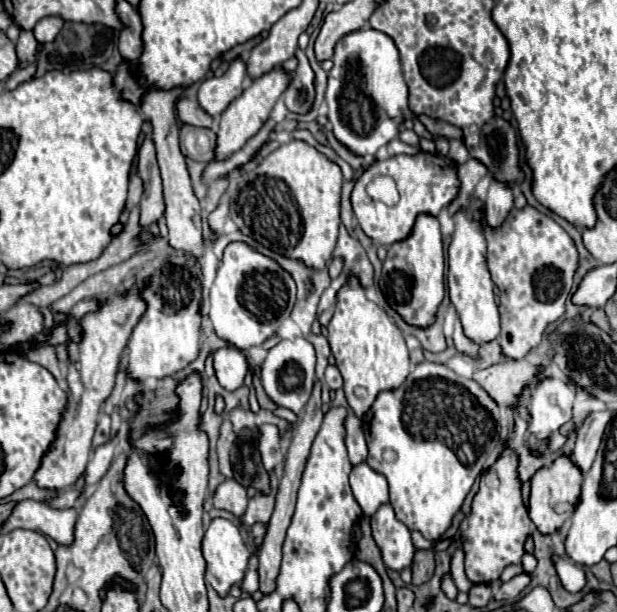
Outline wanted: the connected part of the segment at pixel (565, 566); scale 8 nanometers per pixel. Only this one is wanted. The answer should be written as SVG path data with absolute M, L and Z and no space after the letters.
M555 556L553 562L555 562L557 574L559 574L563 586L569 592L579 592L585 586L585 574L583 574L583 570L575 562L569 562L569 560L559 558L559 556Z

